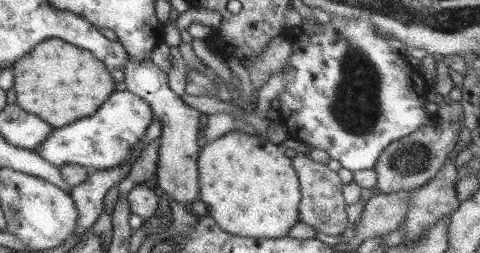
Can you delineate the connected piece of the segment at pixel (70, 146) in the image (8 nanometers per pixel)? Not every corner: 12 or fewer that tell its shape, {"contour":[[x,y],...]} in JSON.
{"contour":[[115,90],[93,115],[54,128],[35,152],[57,167],[113,169],[153,115]]}

